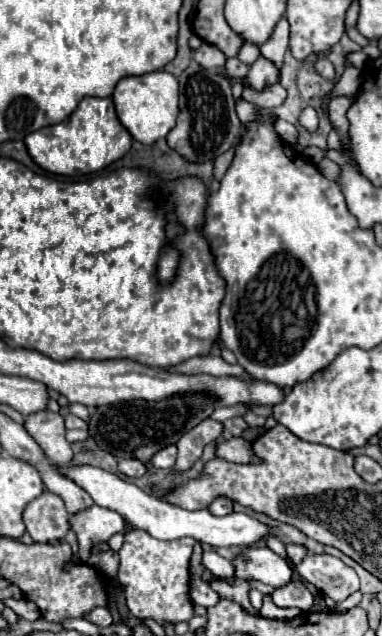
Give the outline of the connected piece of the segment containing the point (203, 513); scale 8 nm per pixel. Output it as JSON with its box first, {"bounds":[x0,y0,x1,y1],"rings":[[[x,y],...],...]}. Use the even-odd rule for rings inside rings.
{"bounds":[59,466,273,548],"rings":[[[71,466],[71,468],[59,468],[61,474],[77,482],[95,504],[119,512],[127,522],[131,522],[135,528],[141,528],[149,532],[157,540],[177,540],[177,538],[195,538],[203,544],[209,544],[213,548],[227,548],[227,546],[253,546],[259,540],[267,540],[273,534],[273,528],[269,524],[259,522],[257,518],[245,514],[245,512],[231,512],[223,518],[213,516],[209,510],[185,510],[181,506],[169,504],[165,500],[159,500],[155,494],[149,496],[141,488],[137,488],[131,482],[121,480],[119,476],[95,468],[95,466]]]}

